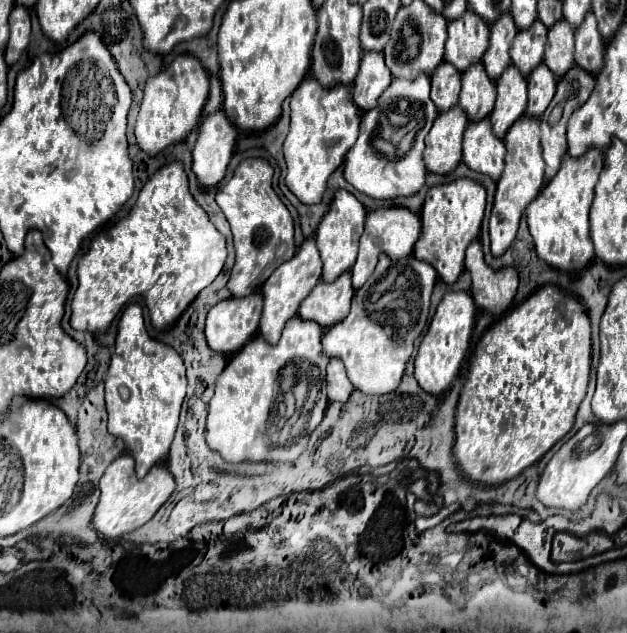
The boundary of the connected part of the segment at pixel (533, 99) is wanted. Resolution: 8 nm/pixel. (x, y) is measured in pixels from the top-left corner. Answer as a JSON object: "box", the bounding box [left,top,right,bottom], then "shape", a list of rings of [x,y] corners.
{"box":[526,65,556,117],"shape":[[[544,65],[536,67],[536,71],[532,71],[532,75],[528,77],[526,115],[540,117],[546,111],[546,107],[550,105],[554,91],[556,91],[556,77],[552,75],[552,71],[548,71],[548,67],[544,67]]]}

